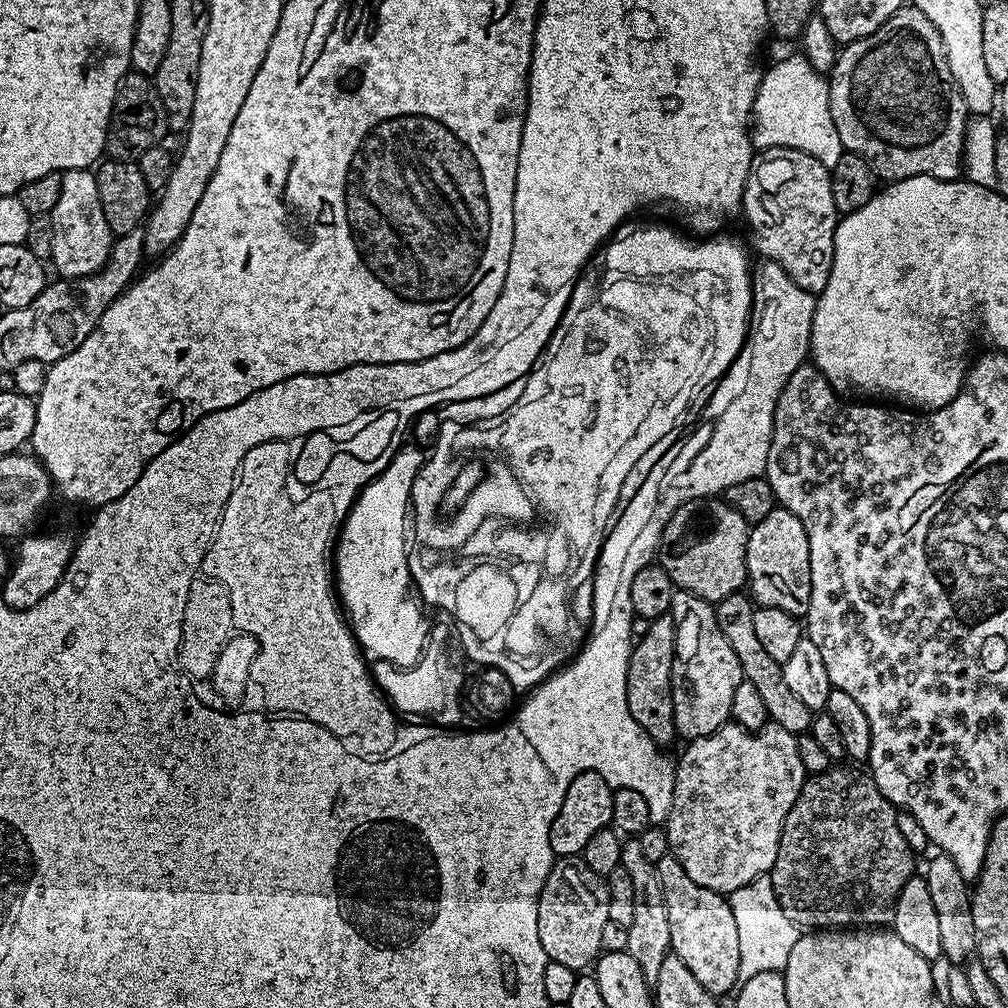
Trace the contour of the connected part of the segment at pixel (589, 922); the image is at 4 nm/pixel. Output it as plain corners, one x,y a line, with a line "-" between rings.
583,855
562,856
553,863
538,898
538,938
551,962
584,970
595,965
602,952
602,930
608,921
608,885
605,877
586,866

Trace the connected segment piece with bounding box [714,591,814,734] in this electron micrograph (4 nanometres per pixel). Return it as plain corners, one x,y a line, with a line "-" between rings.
738,591
722,598
714,607
718,626
722,634
726,634
726,642
730,642
730,650
738,654
745,680
754,682
754,686
758,689
758,694
768,711
769,721
775,727
793,734
807,733
812,727
813,709
802,706
801,700
791,692
790,686
786,686
782,665
774,662
774,658
770,658
770,654
766,654
766,650
762,650
762,646
758,643
754,630
753,601
743,591

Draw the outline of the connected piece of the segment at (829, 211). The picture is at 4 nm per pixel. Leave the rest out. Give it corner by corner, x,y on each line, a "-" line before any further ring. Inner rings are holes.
769,148
761,151
755,157
752,174
744,188
742,212
743,215
748,215
753,230
760,235
760,248
765,252
763,255
782,266
782,270
786,270
786,274
790,274
790,278
794,278
794,282
802,286
802,290
819,294
830,278
834,258
834,234
838,223
830,169
822,166
818,158
802,150

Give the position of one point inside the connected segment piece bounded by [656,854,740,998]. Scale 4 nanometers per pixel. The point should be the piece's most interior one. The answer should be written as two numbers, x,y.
703,933

